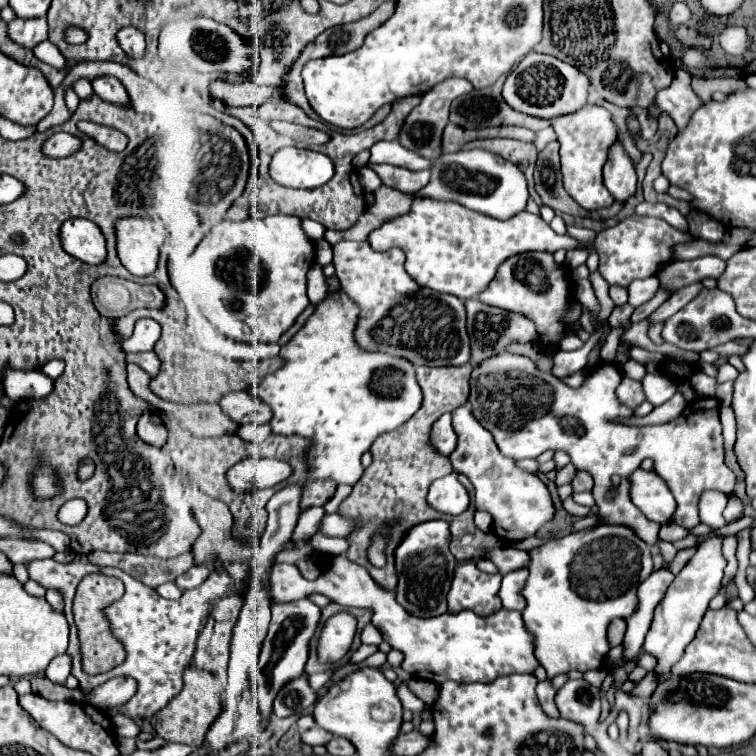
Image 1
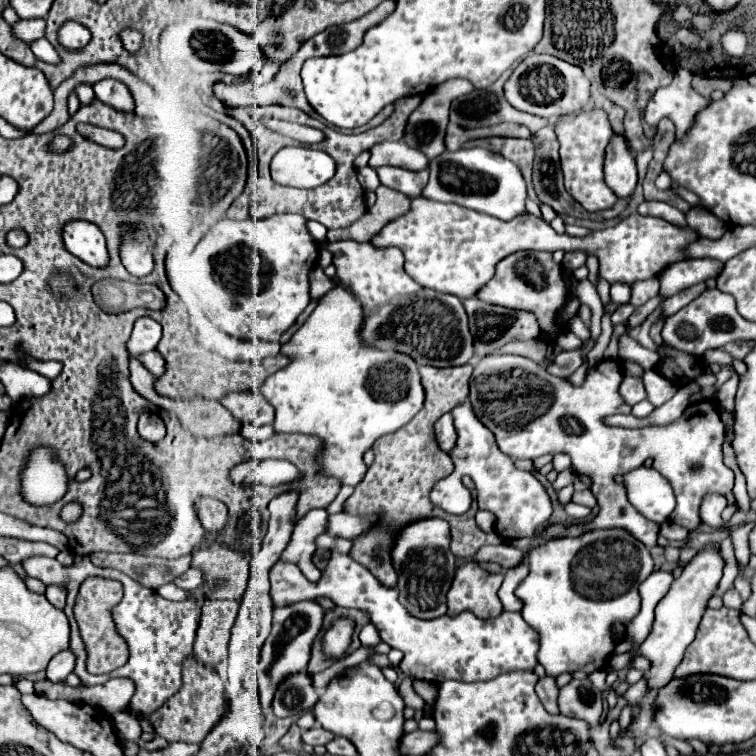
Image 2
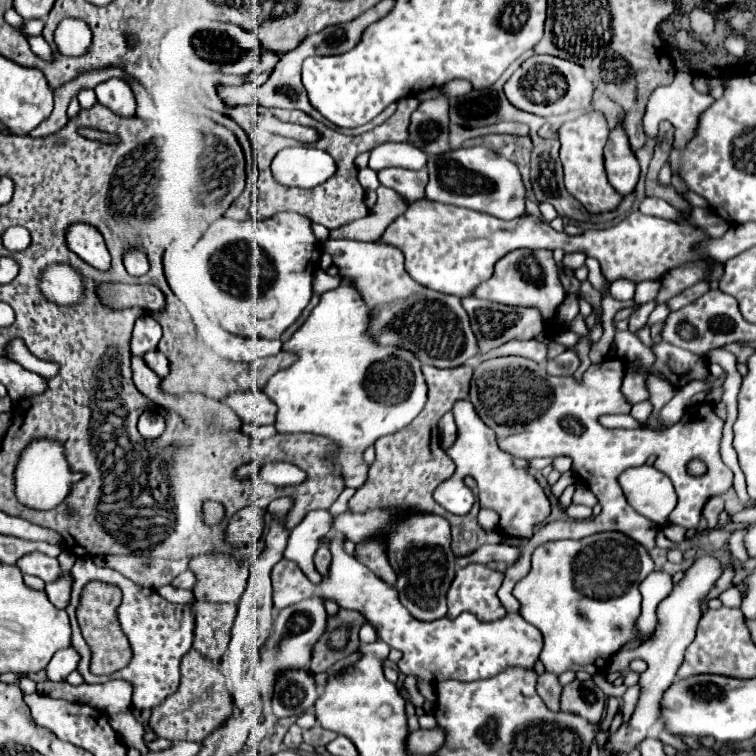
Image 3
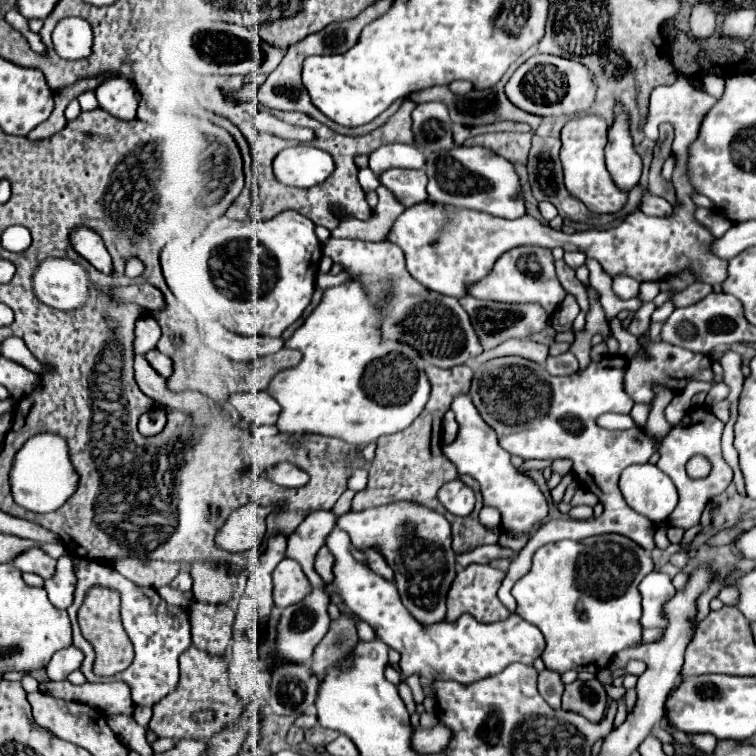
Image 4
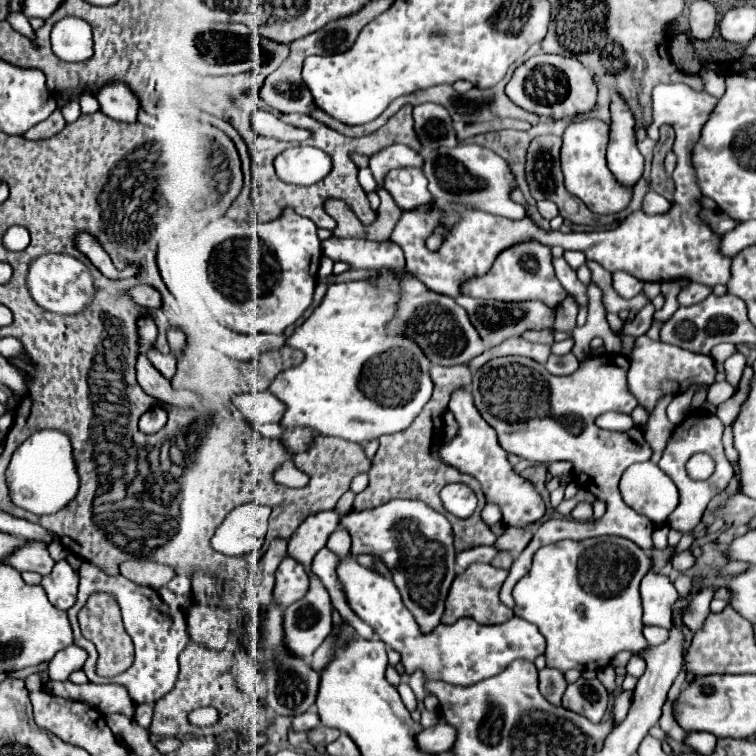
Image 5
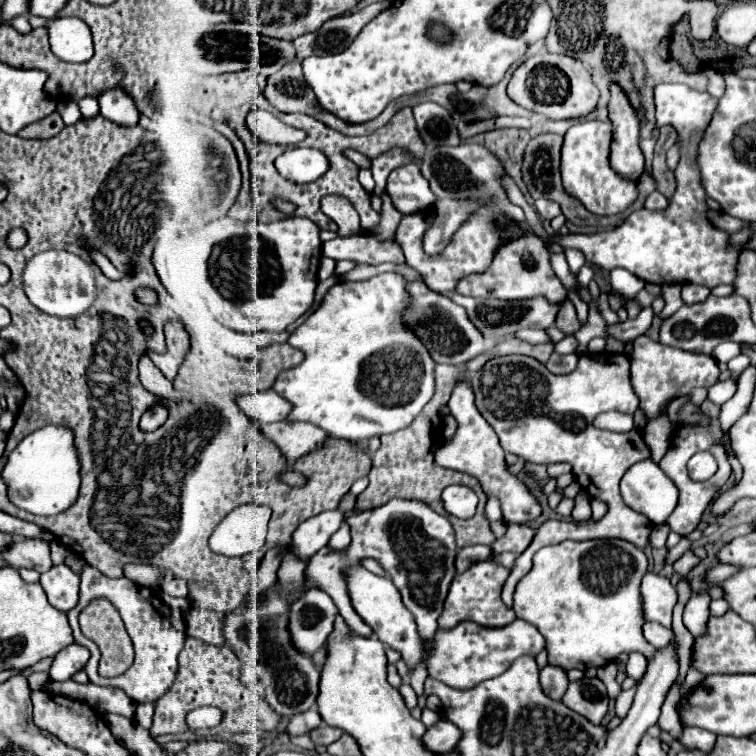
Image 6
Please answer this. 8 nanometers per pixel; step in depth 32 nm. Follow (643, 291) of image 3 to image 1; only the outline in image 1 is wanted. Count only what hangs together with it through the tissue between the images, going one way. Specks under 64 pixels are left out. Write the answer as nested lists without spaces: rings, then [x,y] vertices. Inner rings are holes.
[[[656,276],[644,278],[644,280],[634,280],[634,282],[628,286],[628,290],[630,290],[630,300],[628,300],[628,304],[632,304],[634,308],[638,308],[640,304],[648,302],[648,300],[656,294],[658,288],[660,288],[660,284],[658,284],[658,278],[656,278]]]

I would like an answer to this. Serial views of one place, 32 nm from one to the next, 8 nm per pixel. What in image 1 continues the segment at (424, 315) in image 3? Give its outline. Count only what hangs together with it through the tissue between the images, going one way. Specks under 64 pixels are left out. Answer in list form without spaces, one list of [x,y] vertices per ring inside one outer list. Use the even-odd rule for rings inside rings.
[[[342,240],[332,246],[332,252],[340,288],[360,306],[360,324],[356,328],[356,340],[360,346],[372,352],[392,352],[394,356],[404,356],[416,366],[462,366],[470,360],[470,336],[466,332],[464,302],[452,294],[440,294],[418,286],[404,270],[406,258],[400,248],[374,252],[368,242]]]

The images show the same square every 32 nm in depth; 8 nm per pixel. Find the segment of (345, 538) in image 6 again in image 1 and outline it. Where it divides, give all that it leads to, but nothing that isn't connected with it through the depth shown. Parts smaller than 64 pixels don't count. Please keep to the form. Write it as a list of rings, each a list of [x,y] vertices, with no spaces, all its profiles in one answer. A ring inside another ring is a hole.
[[[332,556],[322,576],[314,582],[306,580],[294,564],[274,564],[270,574],[274,602],[282,604],[308,598],[310,594],[324,594],[340,606],[372,608],[372,624],[380,630],[384,642],[404,654],[402,670],[412,678],[436,684],[442,684],[444,680],[488,682],[512,672],[534,672],[538,666],[534,656],[534,636],[526,630],[520,612],[502,608],[500,612],[484,618],[464,610],[460,614],[416,618],[396,602],[394,590],[380,588],[364,566],[358,566],[344,556]]]

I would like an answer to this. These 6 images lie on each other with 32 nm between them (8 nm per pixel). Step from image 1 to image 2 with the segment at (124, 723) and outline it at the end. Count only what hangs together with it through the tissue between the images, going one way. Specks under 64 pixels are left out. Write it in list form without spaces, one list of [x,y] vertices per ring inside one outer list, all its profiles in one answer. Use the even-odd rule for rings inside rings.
[[[118,712],[112,716],[112,726],[119,738],[123,740],[129,740],[132,742],[140,742],[140,734],[142,734],[142,728],[140,728],[140,722],[136,716],[130,716],[130,712]]]

